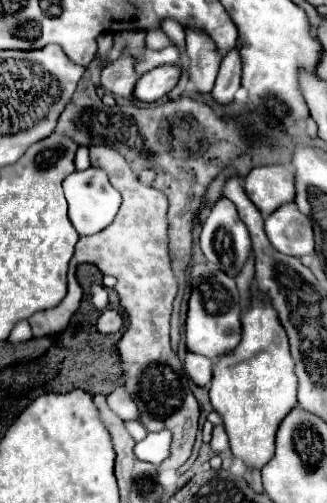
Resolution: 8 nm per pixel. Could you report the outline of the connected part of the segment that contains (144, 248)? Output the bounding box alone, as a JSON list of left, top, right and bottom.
[28,146,200,468]

